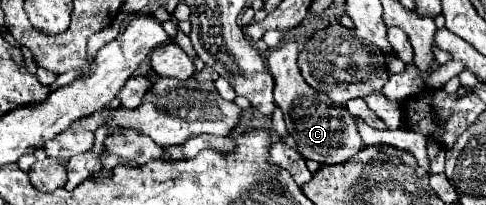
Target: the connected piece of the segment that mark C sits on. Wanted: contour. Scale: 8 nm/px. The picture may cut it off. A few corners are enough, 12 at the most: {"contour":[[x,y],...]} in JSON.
{"contour":[[303,39],[267,55],[275,103],[303,159],[345,163],[353,115],[301,77]]}

